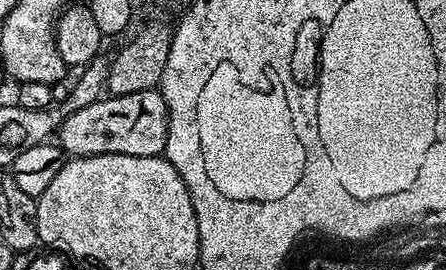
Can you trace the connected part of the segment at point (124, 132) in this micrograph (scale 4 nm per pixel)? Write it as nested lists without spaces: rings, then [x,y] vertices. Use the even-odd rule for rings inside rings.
[[[160,90],[126,95],[109,95],[95,100],[63,121],[55,134],[56,142],[66,156],[91,157],[103,153],[123,153],[131,157],[164,156],[169,140],[169,110]]]

